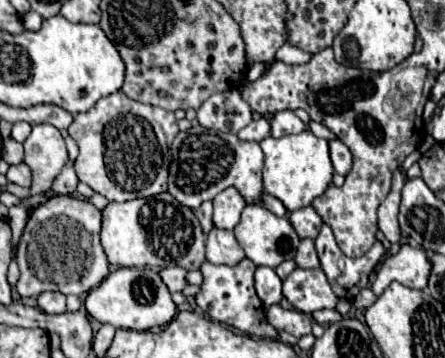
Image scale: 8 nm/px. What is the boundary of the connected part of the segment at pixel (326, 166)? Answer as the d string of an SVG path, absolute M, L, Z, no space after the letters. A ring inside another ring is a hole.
M310 130L282 138L264 138L260 142L264 152L264 190L276 196L284 206L294 212L312 204L332 184L332 162L328 152L328 142L316 138Z

